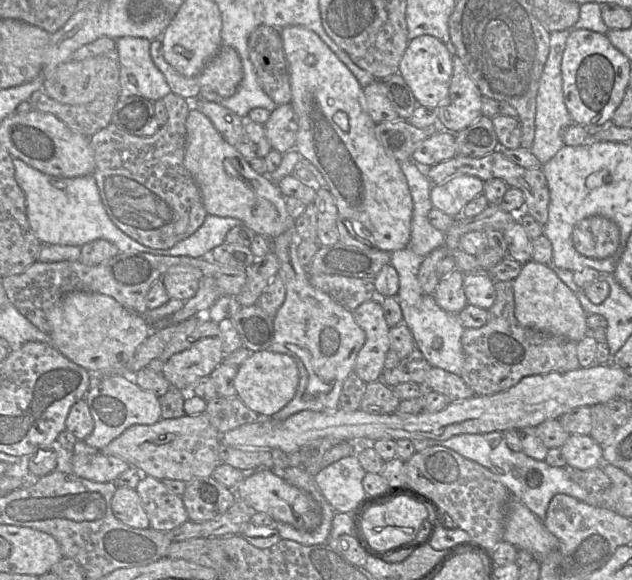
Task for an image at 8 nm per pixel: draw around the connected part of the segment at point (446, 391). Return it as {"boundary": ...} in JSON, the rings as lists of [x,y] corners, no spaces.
{"boundary":[[[430,367],[427,378],[422,385],[423,394],[425,390],[433,390],[445,395],[451,402],[467,399],[475,395],[460,376],[438,367]]]}

